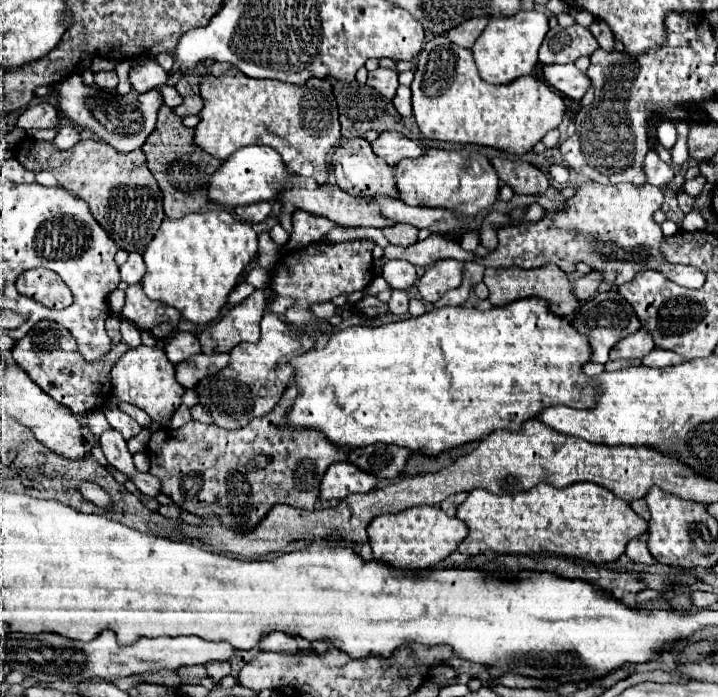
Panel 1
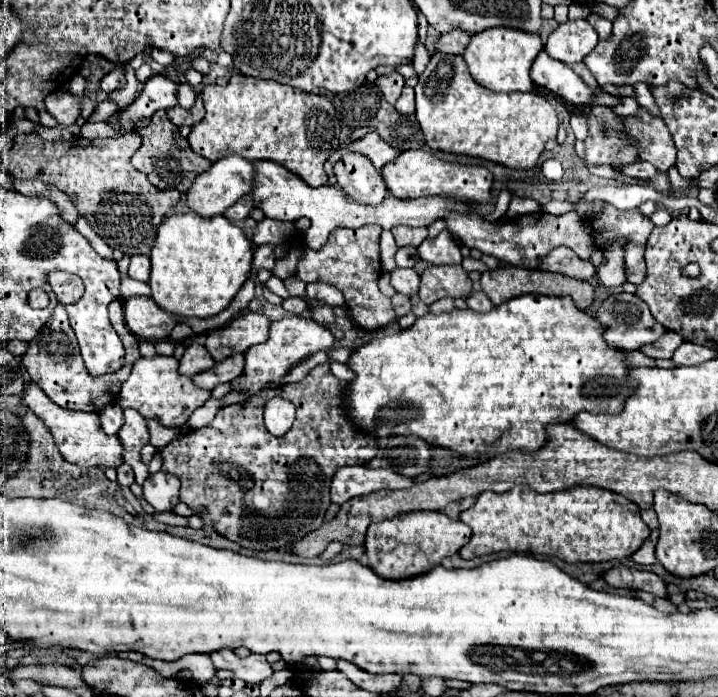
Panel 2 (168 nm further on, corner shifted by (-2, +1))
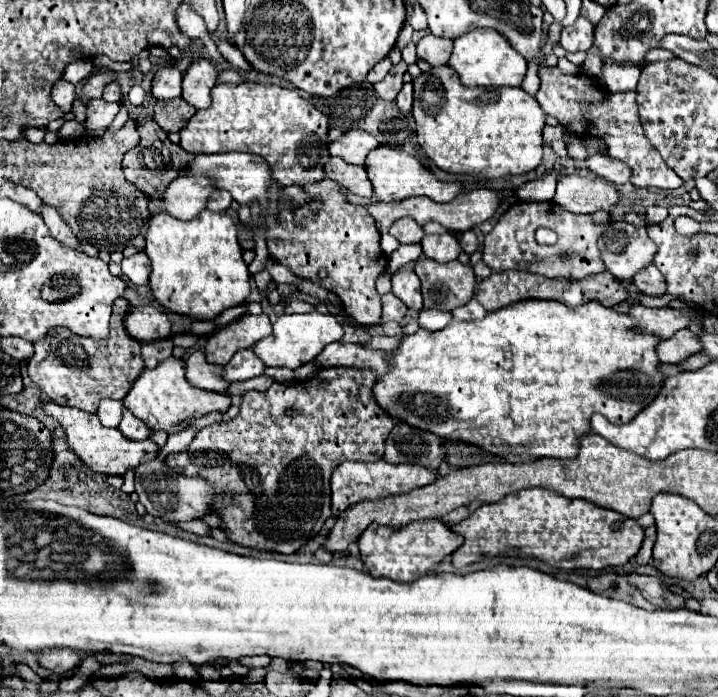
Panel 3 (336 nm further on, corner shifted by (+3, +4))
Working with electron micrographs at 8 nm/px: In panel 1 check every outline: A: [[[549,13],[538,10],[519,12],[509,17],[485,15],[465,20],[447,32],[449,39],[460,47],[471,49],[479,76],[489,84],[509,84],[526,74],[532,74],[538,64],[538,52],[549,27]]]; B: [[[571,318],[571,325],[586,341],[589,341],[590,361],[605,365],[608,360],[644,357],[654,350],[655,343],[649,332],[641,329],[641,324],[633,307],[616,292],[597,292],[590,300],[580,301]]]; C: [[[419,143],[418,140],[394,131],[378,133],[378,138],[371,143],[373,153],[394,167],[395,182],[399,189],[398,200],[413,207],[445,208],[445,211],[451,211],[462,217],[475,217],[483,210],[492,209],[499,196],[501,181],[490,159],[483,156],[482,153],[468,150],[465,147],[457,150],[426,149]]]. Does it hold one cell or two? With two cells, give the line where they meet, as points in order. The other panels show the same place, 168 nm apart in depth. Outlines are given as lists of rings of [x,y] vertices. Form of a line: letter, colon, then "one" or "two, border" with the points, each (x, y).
A: two, border (493, 16), (482, 32), (471, 48)
B: two, border (640, 329), (622, 337), (609, 350), (608, 356), (610, 359)
C: two, border (426, 149), (423, 155), (401, 159), (393, 166)

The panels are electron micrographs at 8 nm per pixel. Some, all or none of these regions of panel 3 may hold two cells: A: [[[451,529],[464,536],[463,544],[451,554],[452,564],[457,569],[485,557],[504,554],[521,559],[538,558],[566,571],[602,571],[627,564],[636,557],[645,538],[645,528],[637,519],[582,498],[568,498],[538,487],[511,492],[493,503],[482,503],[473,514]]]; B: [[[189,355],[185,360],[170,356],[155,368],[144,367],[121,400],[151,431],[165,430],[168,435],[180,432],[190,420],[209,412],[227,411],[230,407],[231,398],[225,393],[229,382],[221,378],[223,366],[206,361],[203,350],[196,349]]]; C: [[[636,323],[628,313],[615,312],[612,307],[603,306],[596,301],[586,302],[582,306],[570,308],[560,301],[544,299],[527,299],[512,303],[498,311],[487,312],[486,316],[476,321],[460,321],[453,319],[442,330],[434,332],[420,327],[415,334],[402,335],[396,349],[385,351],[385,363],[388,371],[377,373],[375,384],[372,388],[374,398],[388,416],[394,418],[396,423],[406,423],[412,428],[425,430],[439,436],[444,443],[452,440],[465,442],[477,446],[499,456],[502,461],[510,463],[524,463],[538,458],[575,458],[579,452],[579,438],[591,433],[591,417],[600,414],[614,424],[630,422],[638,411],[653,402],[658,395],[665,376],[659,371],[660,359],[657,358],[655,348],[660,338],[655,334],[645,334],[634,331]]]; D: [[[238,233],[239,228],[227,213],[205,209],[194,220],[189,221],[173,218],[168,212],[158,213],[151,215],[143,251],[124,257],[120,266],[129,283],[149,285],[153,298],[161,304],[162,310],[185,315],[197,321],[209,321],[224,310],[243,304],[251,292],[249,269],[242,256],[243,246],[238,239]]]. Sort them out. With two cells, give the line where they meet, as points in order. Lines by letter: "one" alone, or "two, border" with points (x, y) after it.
A: one
B: two, border (185, 360), (184, 376), (194, 386), (224, 393)
C: one
D: two, border (143, 250), (150, 262), (148, 284)

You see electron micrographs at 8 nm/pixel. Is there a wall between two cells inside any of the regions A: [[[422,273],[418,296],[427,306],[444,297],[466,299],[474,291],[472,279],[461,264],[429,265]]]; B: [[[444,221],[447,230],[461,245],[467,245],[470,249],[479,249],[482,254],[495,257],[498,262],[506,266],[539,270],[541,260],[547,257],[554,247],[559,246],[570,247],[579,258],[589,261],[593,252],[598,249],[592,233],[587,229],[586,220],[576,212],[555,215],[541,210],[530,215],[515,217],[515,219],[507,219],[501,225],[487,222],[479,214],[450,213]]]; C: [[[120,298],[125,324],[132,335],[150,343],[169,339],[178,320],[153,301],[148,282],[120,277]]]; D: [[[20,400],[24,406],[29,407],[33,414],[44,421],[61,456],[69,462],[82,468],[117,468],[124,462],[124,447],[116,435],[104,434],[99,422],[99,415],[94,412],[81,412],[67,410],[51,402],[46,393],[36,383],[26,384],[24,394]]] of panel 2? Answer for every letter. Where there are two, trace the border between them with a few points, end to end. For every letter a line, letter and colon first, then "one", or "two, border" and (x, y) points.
A: one
B: one
C: two, border (151, 297), (137, 295), (130, 296), (123, 301)
D: one

